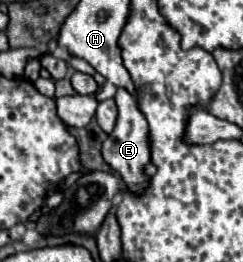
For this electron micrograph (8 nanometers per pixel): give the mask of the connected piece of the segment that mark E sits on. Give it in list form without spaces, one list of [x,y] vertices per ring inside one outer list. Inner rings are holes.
[[[119,89],[115,95],[117,101],[117,125],[113,127],[113,133],[107,135],[107,139],[101,145],[101,155],[105,159],[105,163],[111,165],[111,169],[115,169],[127,183],[127,189],[133,193],[141,193],[149,181],[149,177],[143,173],[143,167],[149,163],[149,129],[147,129],[147,121],[143,117],[143,113],[137,107],[137,101],[131,93],[127,93],[125,89]]]

